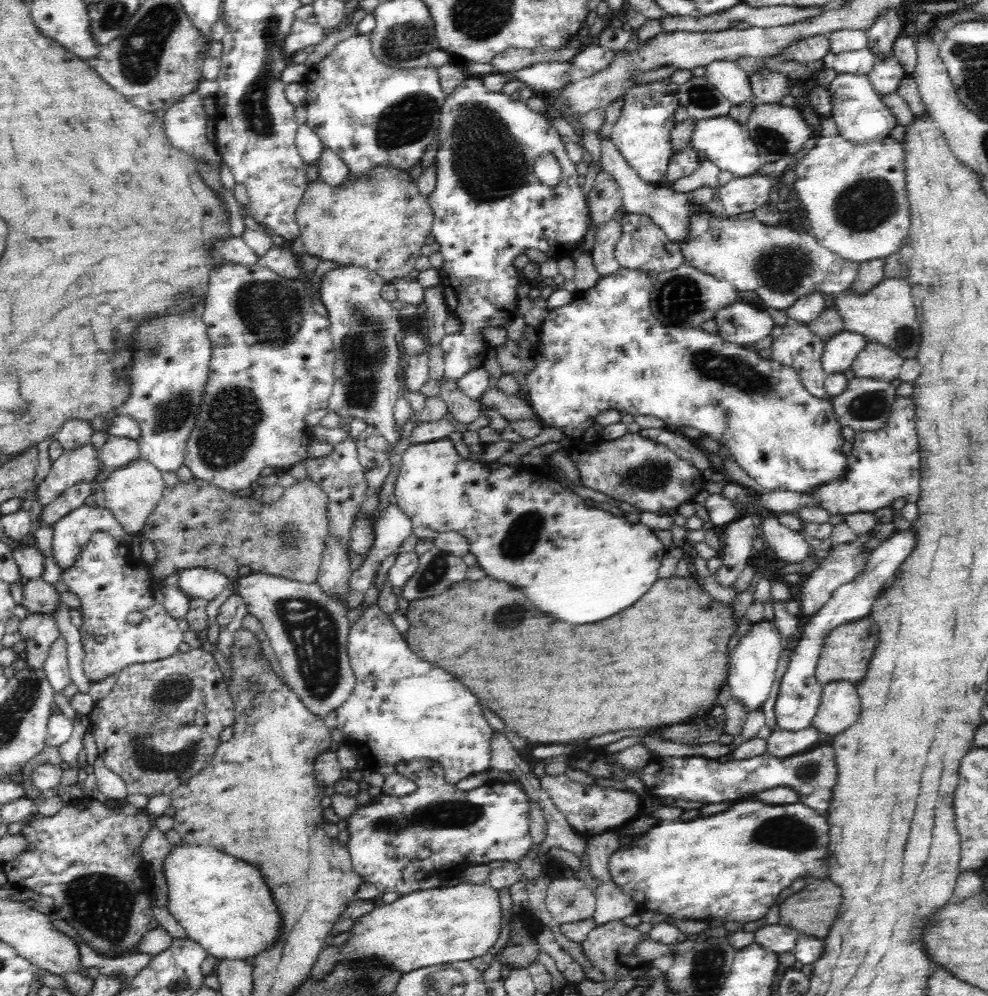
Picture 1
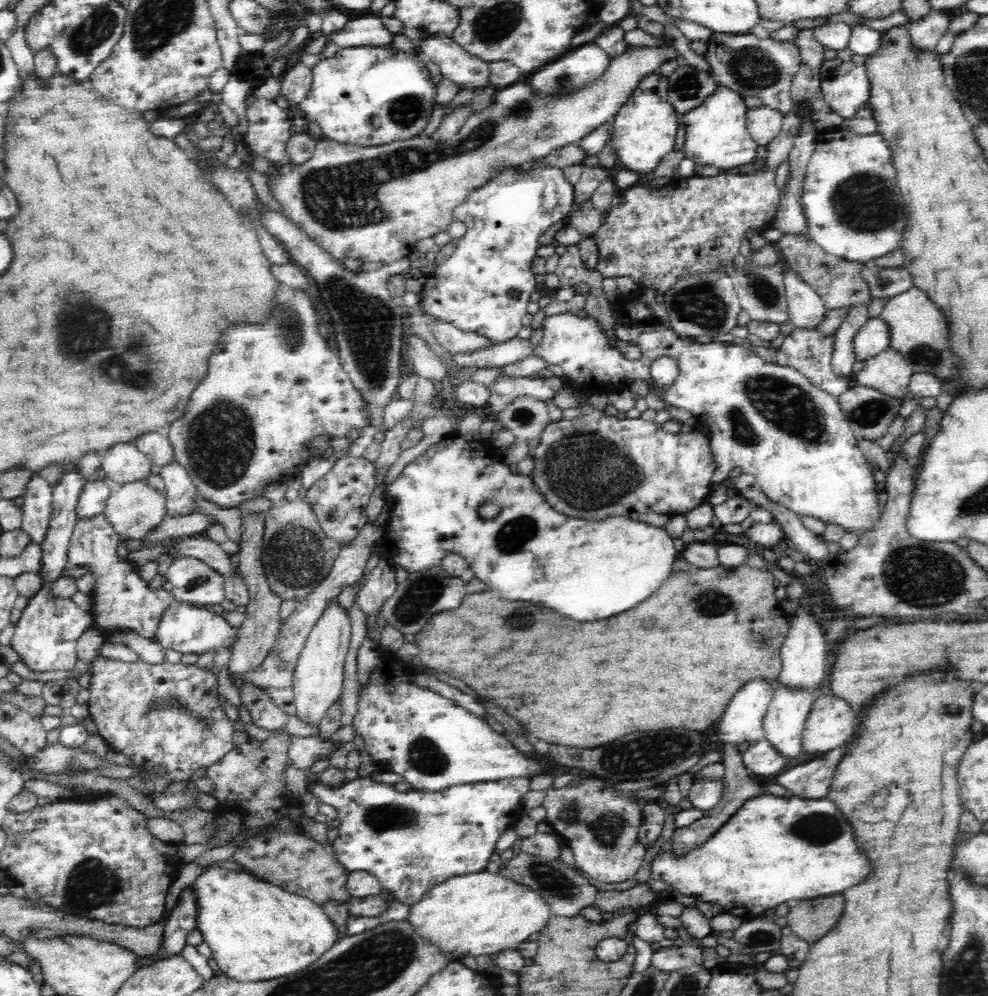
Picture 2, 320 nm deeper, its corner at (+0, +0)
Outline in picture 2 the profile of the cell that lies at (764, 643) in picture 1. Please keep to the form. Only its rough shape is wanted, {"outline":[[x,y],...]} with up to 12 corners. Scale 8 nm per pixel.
{"outline":[[750,680],[730,700],[718,740],[754,744],[765,738],[774,689]]}

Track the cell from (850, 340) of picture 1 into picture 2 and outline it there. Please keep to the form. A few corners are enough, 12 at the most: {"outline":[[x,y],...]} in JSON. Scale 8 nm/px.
{"outline":[[869,318],[854,334],[862,361],[890,349],[888,324]]}

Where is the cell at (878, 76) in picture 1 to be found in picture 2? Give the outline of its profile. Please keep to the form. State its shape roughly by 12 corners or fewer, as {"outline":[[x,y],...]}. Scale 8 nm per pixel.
{"outline":[[932,9],[908,23],[912,45],[934,51],[950,16]]}

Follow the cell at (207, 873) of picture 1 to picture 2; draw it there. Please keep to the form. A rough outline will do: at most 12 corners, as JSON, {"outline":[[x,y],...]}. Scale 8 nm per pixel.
{"outline":[[208,866],[196,928],[234,980],[296,974],[340,939],[322,906]]}

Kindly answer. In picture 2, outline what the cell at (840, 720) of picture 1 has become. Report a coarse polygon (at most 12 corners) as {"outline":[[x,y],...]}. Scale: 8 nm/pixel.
{"outline":[[832,694],[818,696],[802,750],[826,754],[849,743],[857,712]]}

